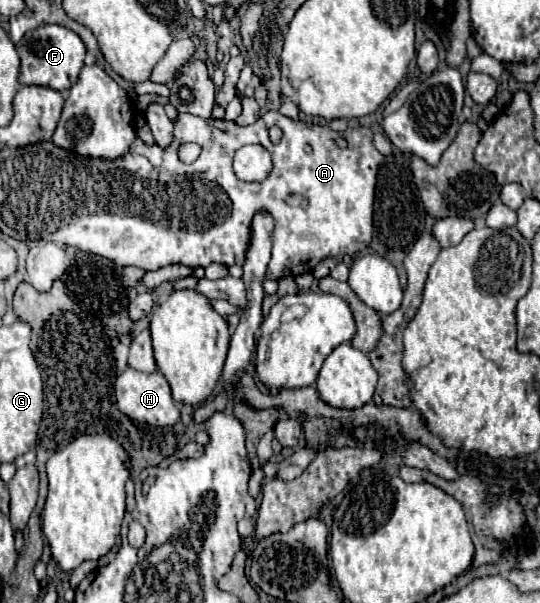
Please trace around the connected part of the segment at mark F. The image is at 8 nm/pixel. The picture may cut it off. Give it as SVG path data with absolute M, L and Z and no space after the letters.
M44 24L44 26L24 34L24 38L18 42L16 50L22 60L20 82L23 85L48 86L58 92L70 90L72 84L76 84L78 74L84 66L84 56L86 56L86 46L78 38L78 34L72 32L70 28L64 28L58 24Z

